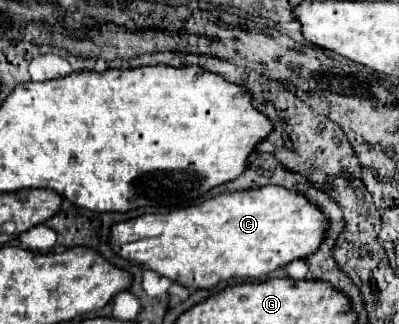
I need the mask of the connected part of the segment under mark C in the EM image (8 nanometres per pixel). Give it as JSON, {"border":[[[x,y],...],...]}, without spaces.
{"border":[[[262,186],[248,192],[226,192],[212,200],[204,200],[198,206],[182,208],[168,214],[144,214],[136,220],[120,222],[112,226],[110,246],[126,260],[134,260],[144,268],[150,268],[172,282],[190,288],[212,288],[228,280],[256,280],[270,272],[288,266],[294,260],[302,260],[314,254],[326,238],[330,228],[328,216],[318,204],[312,204],[304,194],[282,186]]]}

